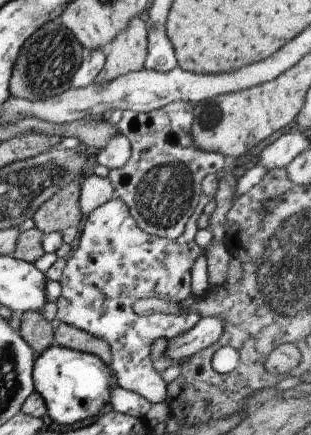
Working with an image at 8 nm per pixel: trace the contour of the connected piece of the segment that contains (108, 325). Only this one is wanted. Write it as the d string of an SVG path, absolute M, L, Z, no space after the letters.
M211 173L200 182L197 208L189 217L184 231L173 240L149 236L131 218L123 200L109 199L88 214L77 249L67 260L58 280L61 292L55 299L58 308L56 318L109 344L110 368L114 371L116 384L147 398L151 404L165 402L168 395L168 384L151 362L151 344L159 338L173 340L193 328L201 316L193 310L181 314L155 312L151 316L139 316L135 314L133 304L149 297L180 302L192 294L191 268L195 260L205 254L205 248L200 248L195 242L197 219L203 208L215 198L218 179L218 174Z

